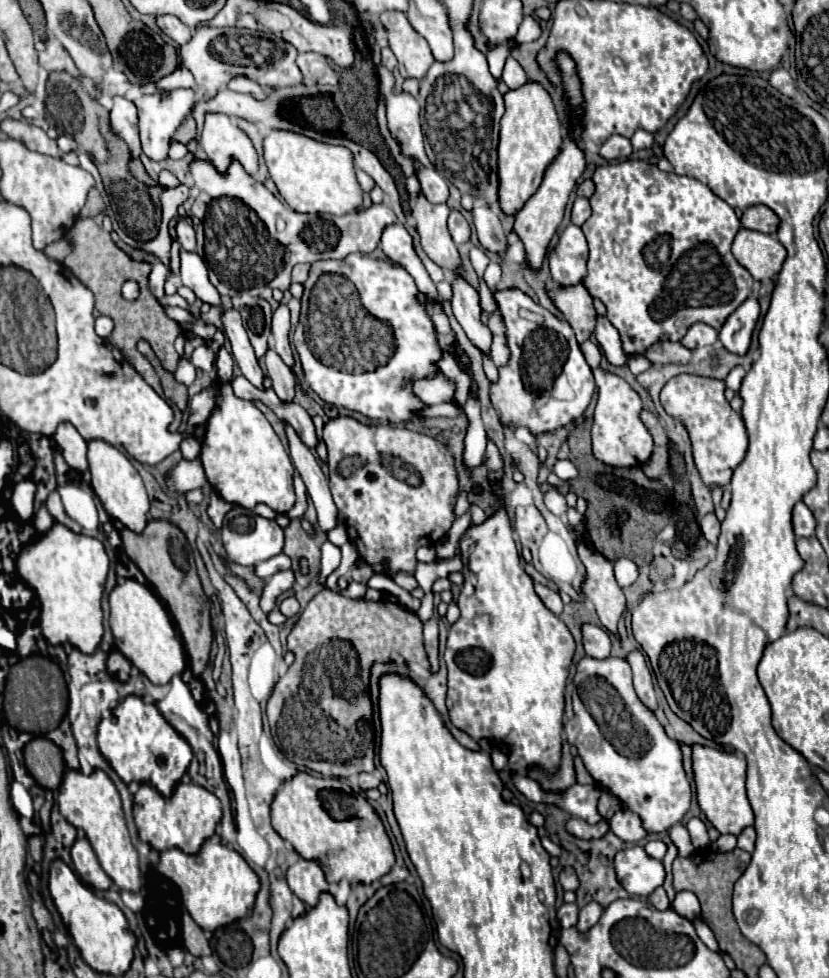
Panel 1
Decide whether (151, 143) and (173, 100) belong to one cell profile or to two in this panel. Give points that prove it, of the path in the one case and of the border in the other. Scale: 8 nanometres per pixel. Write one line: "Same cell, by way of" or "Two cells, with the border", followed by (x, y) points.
Same cell, by way of (167, 123)

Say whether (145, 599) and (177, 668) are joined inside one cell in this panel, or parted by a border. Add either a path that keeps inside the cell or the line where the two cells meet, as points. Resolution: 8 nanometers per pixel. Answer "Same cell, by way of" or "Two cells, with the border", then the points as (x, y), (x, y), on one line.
Same cell, by way of (155, 633)

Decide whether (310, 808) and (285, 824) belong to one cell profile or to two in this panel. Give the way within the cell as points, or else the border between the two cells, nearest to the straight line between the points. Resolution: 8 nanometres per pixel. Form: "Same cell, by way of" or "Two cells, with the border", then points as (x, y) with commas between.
Same cell, by way of (295, 810)

